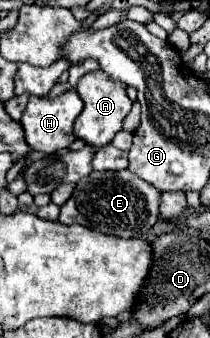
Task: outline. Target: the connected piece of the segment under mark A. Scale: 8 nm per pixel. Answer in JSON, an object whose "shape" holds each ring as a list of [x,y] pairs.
{"shape":[[[96,70],[96,72],[88,72],[86,76],[80,78],[76,92],[80,94],[80,98],[84,102],[84,110],[74,122],[74,136],[92,146],[110,144],[114,134],[122,130],[122,122],[132,108],[132,100],[126,96],[124,84],[118,80],[110,80],[110,76],[106,76],[106,72]]]}

